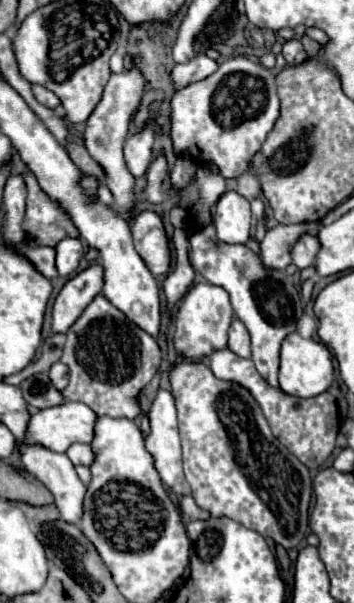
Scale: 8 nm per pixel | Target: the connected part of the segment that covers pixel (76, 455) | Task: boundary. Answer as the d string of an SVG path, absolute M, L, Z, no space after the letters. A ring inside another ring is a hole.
M74 443L74 445L70 445L66 455L70 457L70 461L74 465L90 467L94 463L94 451L92 451L92 447L88 443Z

